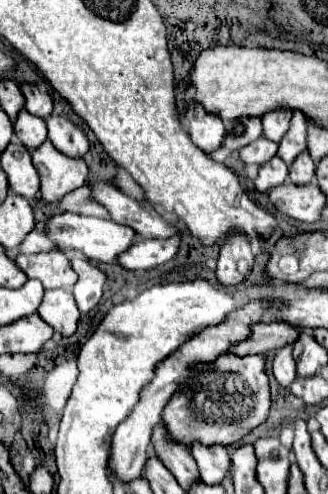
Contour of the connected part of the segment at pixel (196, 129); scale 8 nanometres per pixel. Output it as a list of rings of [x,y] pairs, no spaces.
[[[190,102],[186,108],[186,114],[184,114],[184,122],[186,122],[192,142],[200,150],[210,154],[216,148],[220,148],[220,144],[226,136],[226,128],[218,116],[202,110],[202,106],[198,106],[198,102]]]

